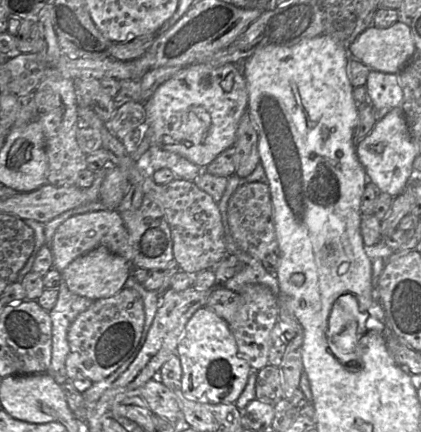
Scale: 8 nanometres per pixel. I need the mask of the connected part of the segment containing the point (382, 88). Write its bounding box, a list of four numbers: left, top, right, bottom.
[365,70,403,121]

